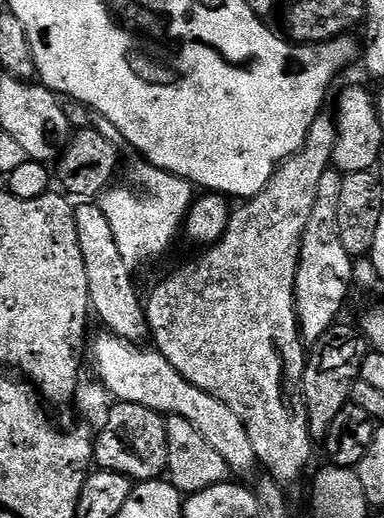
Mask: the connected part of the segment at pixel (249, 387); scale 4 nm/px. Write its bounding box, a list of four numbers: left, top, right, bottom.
[145,111,337,487]

